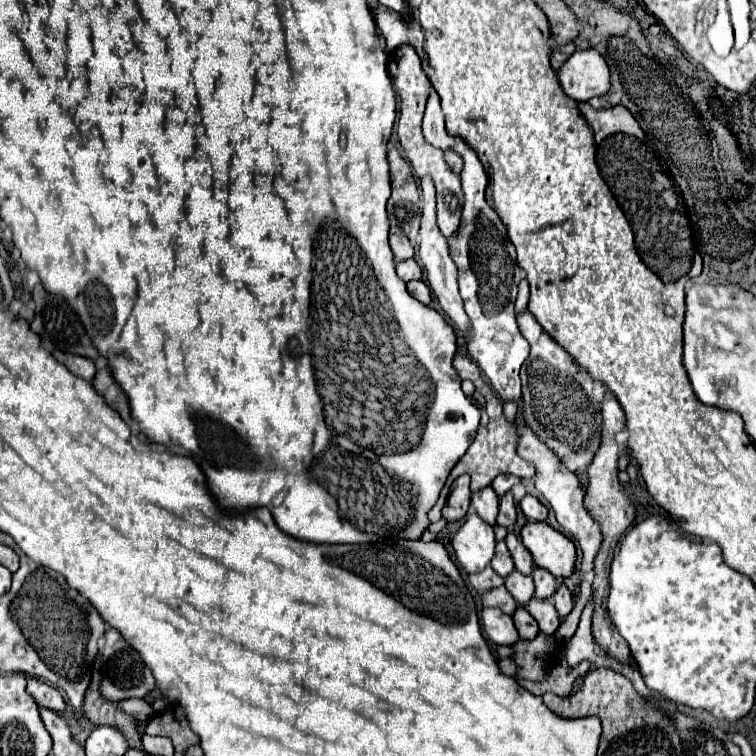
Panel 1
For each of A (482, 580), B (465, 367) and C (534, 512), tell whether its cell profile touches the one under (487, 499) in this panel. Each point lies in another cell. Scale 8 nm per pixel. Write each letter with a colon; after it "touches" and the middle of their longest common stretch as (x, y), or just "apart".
A: apart
B: touches (481, 488)
C: apart

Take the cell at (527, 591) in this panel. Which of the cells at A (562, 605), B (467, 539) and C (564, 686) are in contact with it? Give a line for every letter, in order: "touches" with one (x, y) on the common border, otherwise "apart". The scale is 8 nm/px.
A: apart
B: apart
C: apart

